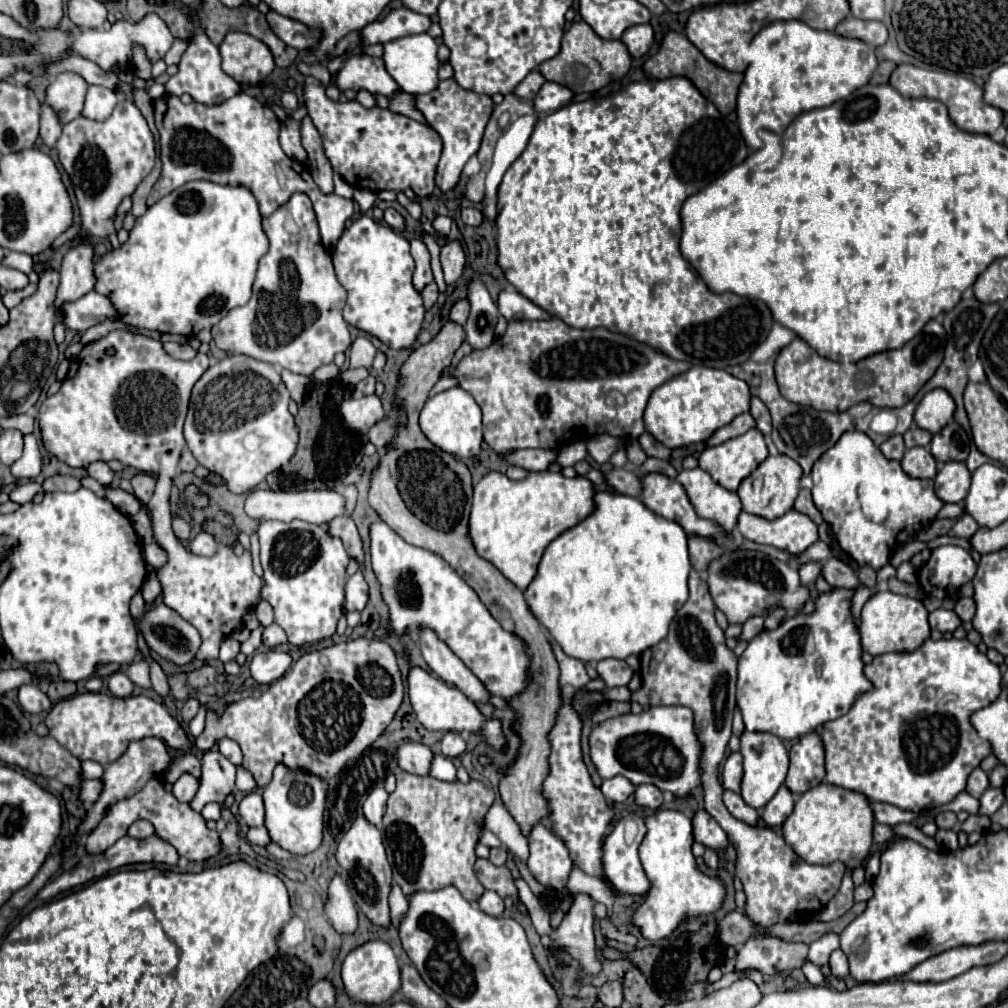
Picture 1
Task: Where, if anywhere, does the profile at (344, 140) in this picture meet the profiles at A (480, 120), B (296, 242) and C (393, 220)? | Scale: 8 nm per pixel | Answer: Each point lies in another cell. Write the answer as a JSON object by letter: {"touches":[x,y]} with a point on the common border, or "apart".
{"A":{"touches":[440,152]},"B":"apart","C":"apart"}

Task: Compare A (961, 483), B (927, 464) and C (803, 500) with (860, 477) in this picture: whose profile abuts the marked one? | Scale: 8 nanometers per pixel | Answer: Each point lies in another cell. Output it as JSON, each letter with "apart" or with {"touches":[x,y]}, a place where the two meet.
{"A":{"touches":[935,493]},"B":{"touches":[910,475]},"C":{"touches":[816,506]}}

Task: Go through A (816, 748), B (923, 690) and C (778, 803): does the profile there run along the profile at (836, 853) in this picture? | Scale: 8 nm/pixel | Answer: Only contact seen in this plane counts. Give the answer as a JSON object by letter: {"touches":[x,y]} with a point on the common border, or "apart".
{"A":{"touches":[810,788]},"B":{"touches":[848,789]},"C":{"touches":[789,815]}}

